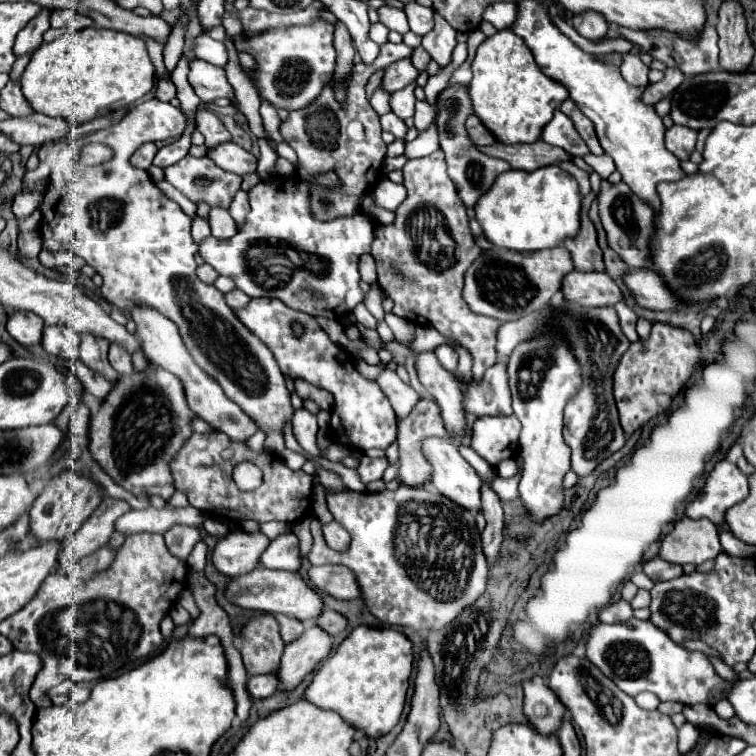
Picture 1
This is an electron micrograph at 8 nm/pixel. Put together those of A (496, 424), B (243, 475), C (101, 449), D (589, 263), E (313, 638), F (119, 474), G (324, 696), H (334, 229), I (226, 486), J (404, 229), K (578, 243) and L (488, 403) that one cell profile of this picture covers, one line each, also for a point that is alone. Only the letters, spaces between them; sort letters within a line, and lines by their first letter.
A
B
C F
D K
E
G
H
I
J
L

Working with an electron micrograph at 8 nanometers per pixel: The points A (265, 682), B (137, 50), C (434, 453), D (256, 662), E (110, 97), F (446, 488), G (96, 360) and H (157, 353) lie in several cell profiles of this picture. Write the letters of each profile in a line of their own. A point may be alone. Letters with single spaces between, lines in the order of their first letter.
A
B E
C F
D
G
H

